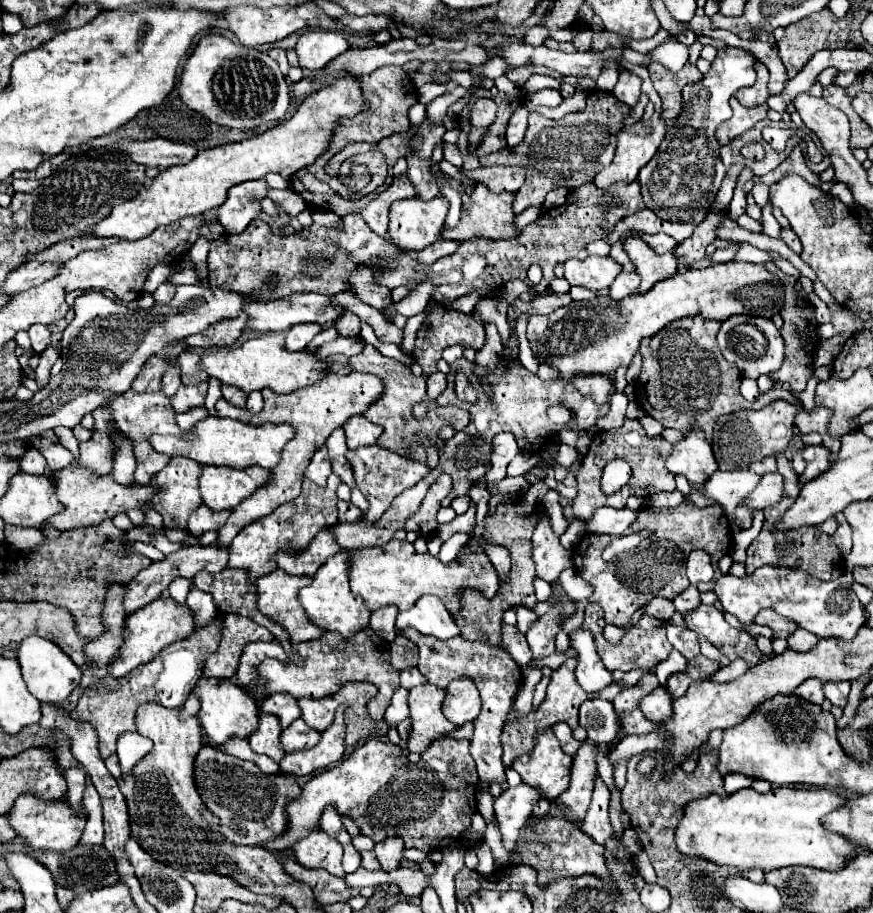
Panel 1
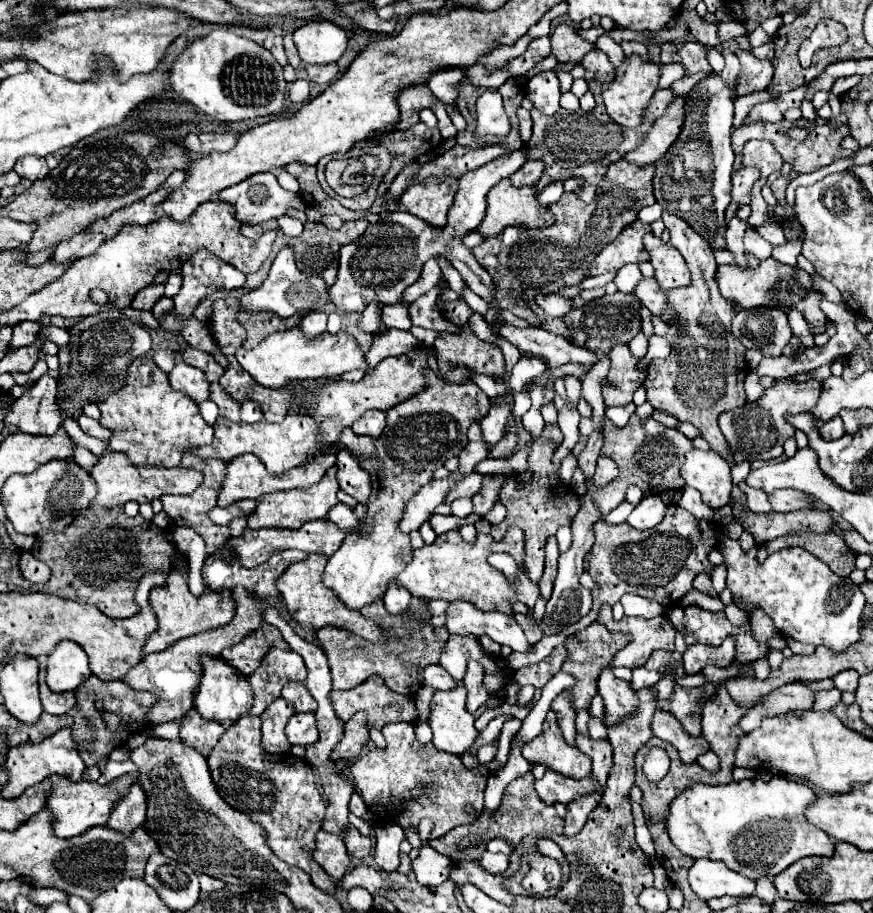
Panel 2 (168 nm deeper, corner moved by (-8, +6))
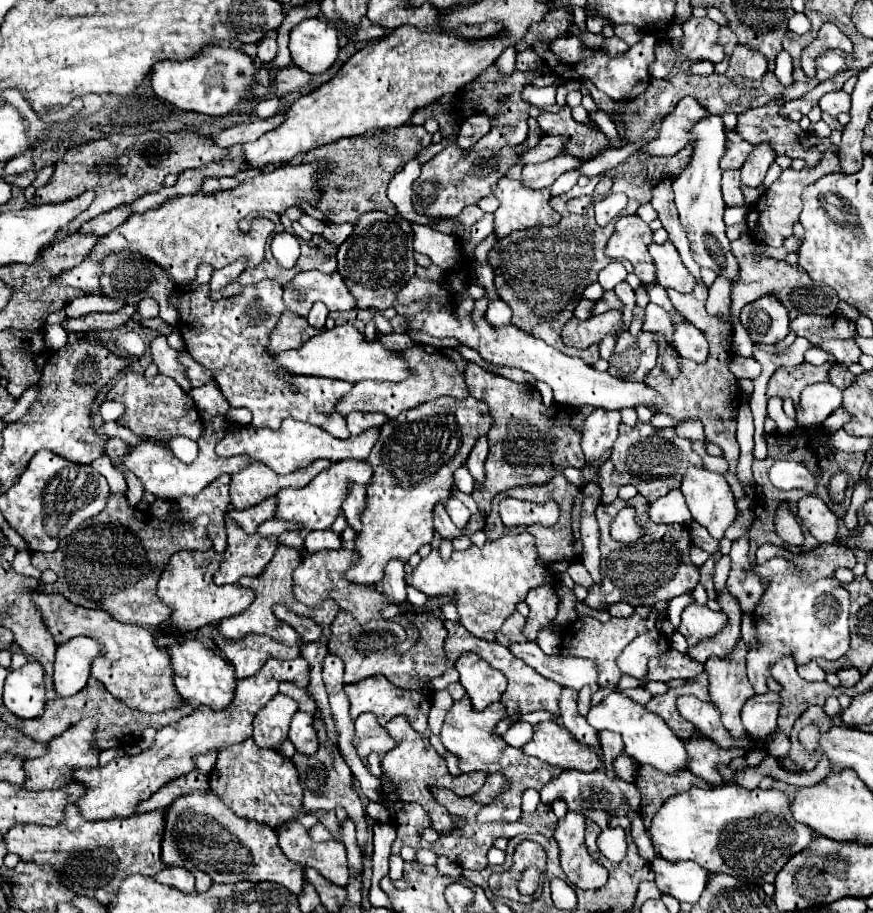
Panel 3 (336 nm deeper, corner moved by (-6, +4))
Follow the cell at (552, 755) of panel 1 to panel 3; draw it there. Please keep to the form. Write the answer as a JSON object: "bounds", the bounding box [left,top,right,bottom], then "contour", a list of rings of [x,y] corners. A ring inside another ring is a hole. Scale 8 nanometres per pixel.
{"bounds":[523,722,603,770],"contour":[[[541,722],[535,726],[531,742],[523,746],[523,752],[535,756],[547,764],[561,766],[563,770],[597,770],[603,760],[587,746],[569,736],[569,730],[559,722]]]}

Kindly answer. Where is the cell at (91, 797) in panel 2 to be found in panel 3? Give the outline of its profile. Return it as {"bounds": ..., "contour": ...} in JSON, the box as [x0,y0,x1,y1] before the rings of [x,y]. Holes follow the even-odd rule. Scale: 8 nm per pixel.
{"bounds":[73,656,309,820],"contour":[[[301,656],[293,658],[293,660],[269,658],[265,662],[265,666],[257,674],[253,674],[253,676],[249,676],[245,680],[237,680],[237,692],[235,692],[235,698],[233,698],[233,706],[229,706],[229,710],[209,710],[207,706],[197,706],[193,714],[185,716],[183,720],[175,722],[173,726],[161,728],[157,732],[157,738],[155,738],[155,742],[153,742],[153,746],[149,750],[143,750],[137,756],[115,758],[107,766],[95,766],[95,768],[89,768],[89,770],[77,770],[73,774],[75,780],[87,784],[87,794],[77,800],[81,816],[87,818],[87,820],[109,820],[109,818],[127,818],[127,816],[133,816],[137,812],[137,806],[145,798],[151,798],[153,792],[157,792],[161,786],[165,786],[167,782],[171,782],[171,780],[175,780],[179,776],[185,776],[185,774],[193,772],[195,770],[195,762],[193,762],[195,756],[209,754],[209,752],[219,752],[225,746],[233,746],[233,744],[243,742],[245,738],[249,738],[251,730],[253,730],[251,724],[253,724],[253,718],[255,718],[257,710],[263,708],[265,702],[269,702],[279,692],[277,686],[281,682],[293,682],[299,688],[307,688],[307,684],[309,684],[309,666],[307,666],[305,658],[301,658]]]}

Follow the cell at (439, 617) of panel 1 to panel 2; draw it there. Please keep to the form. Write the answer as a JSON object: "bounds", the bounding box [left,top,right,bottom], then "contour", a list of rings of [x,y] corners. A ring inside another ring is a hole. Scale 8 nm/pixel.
{"bounds":[445,600,531,652],"contour":[[[453,600],[445,610],[445,618],[447,618],[447,630],[451,634],[461,634],[461,636],[485,634],[491,640],[511,646],[517,652],[527,652],[531,648],[515,616],[507,616],[503,612],[481,612],[473,604],[467,604],[463,600]]]}

